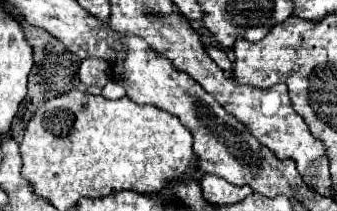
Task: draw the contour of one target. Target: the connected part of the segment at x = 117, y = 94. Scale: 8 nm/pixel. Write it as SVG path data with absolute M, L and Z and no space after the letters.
M109 81L109 83L103 87L103 95L105 95L107 99L121 99L121 97L125 97L125 89L123 89L119 83Z

